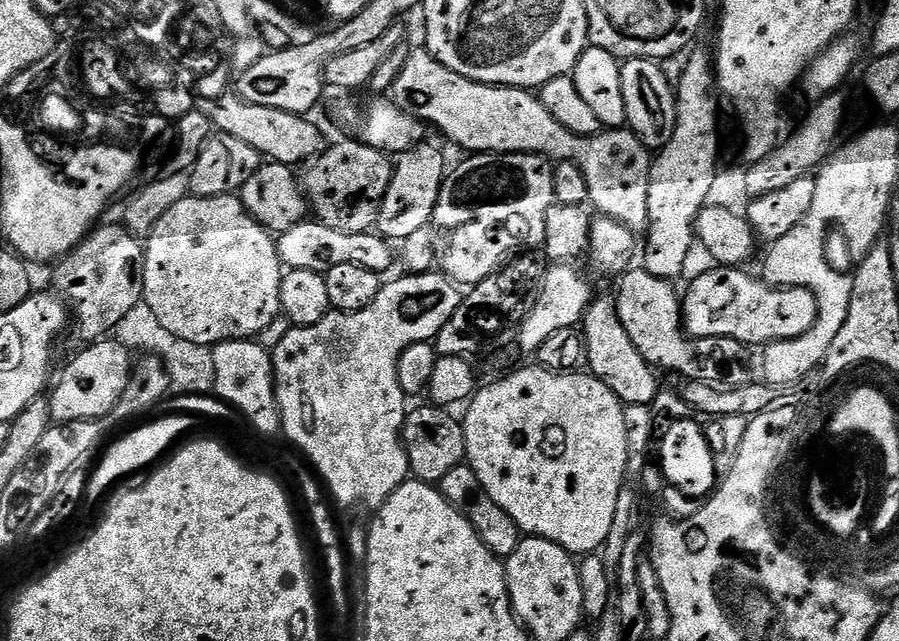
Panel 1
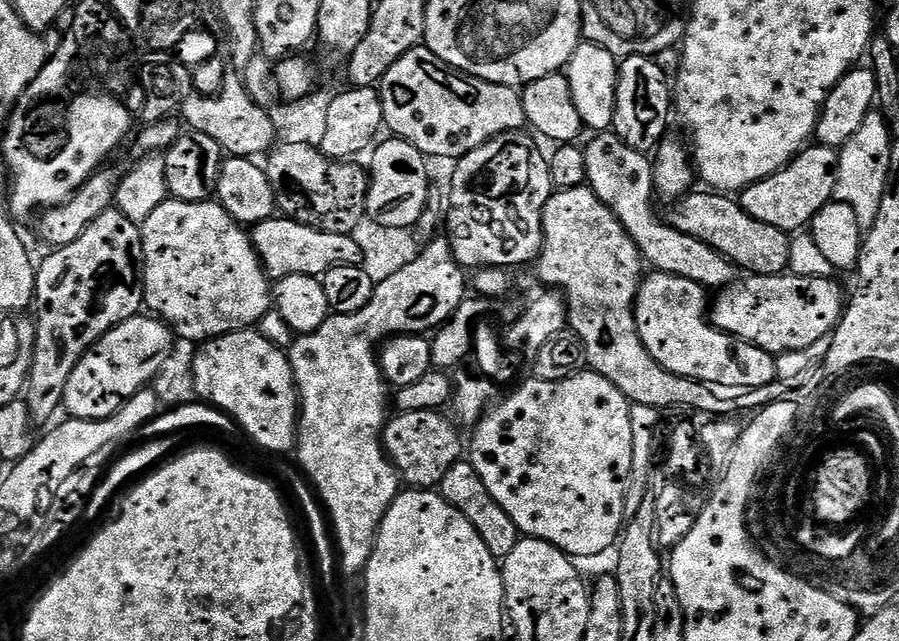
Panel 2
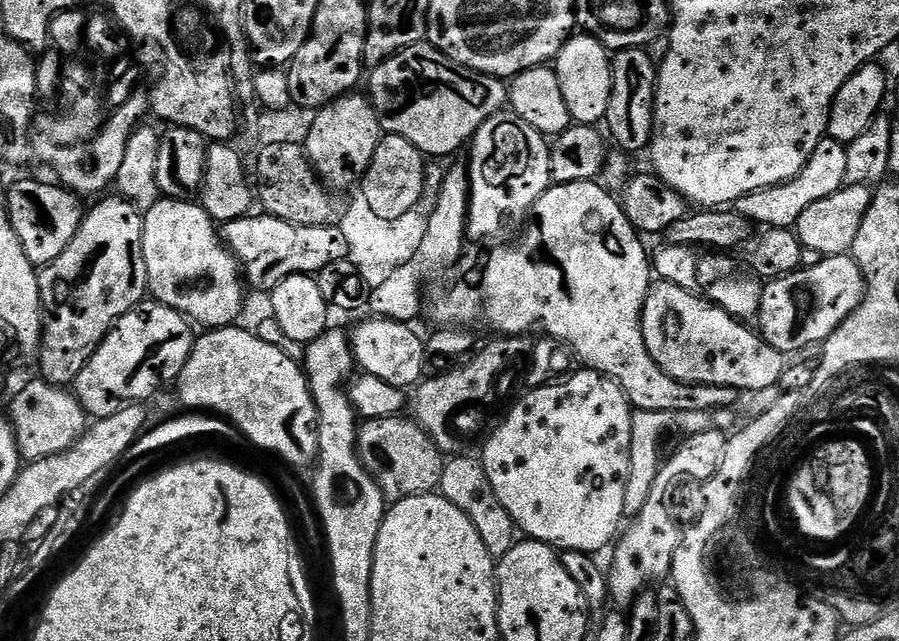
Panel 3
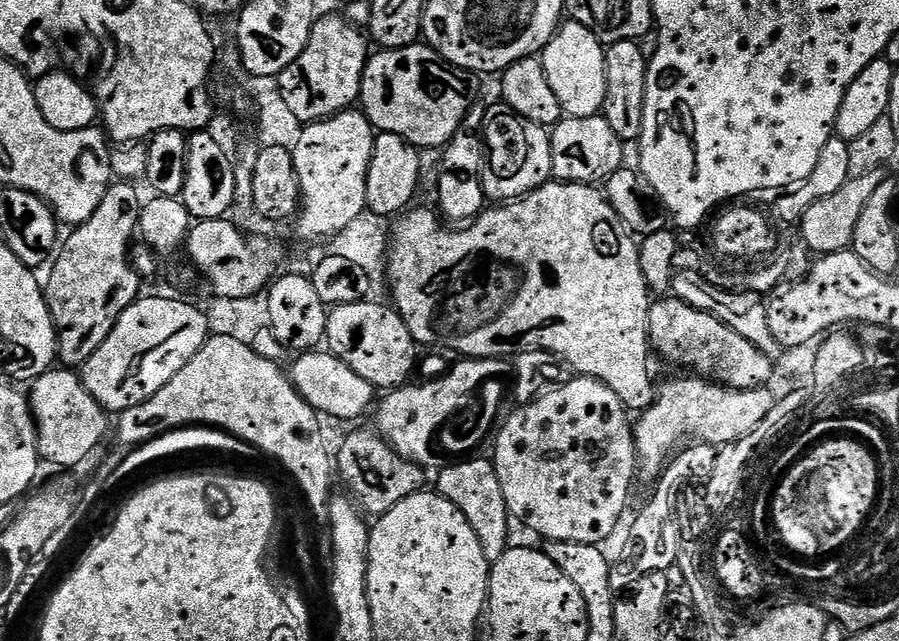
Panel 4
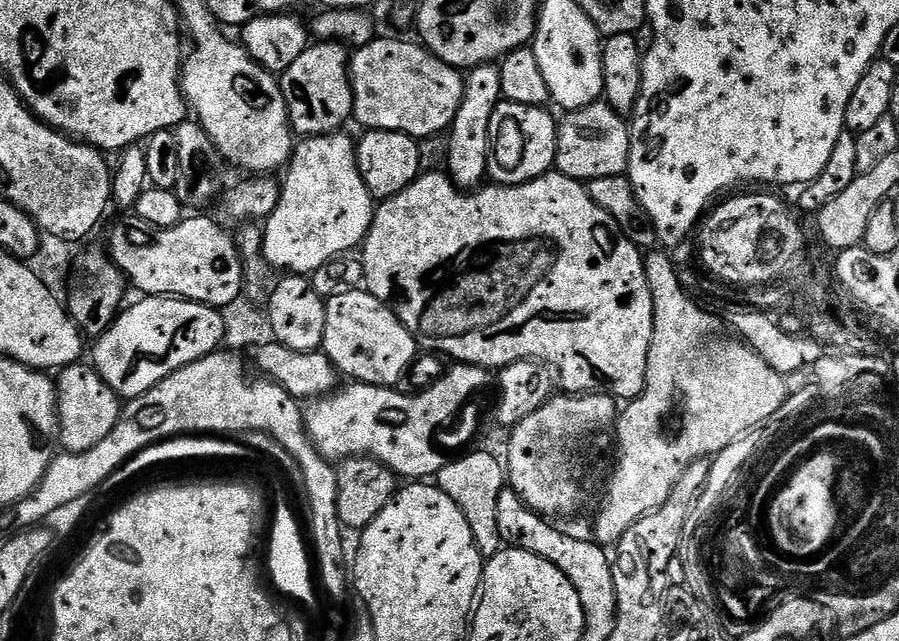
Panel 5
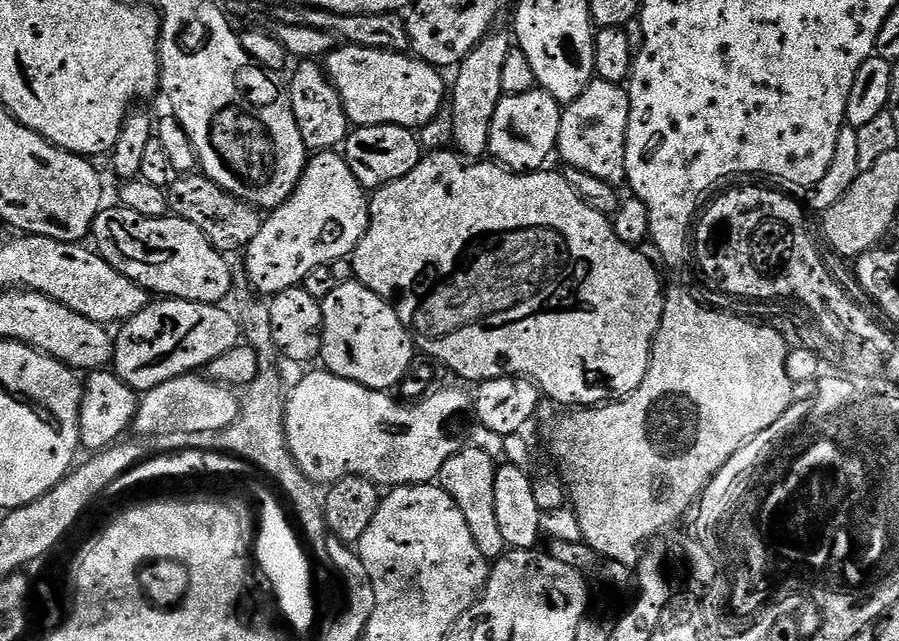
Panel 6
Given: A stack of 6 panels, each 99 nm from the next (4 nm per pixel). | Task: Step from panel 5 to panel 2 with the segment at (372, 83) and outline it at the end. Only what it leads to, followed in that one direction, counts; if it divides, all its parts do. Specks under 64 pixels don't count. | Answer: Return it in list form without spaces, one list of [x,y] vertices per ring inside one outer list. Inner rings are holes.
[[[417,46],[411,48],[386,74],[378,85],[384,122],[393,137],[409,140],[425,158],[441,156],[444,160],[455,162],[460,157],[470,154],[486,141],[502,135],[503,132],[514,132],[525,127],[524,107],[520,101],[521,93],[514,88],[501,84],[491,84],[482,78],[472,76],[469,72],[458,70],[442,58],[434,55],[429,48]]]

